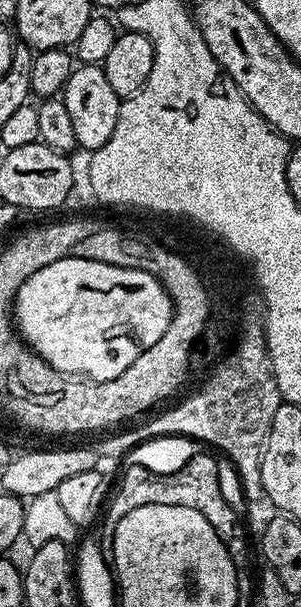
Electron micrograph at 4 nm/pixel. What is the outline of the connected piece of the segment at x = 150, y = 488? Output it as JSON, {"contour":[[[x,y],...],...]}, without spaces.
{"contour":[[[196,451],[191,459],[180,470],[172,474],[157,474],[145,465],[128,464],[123,478],[119,481],[119,490],[106,502],[105,517],[107,513],[108,526],[114,527],[116,523],[129,511],[137,507],[149,507],[150,505],[164,505],[165,507],[189,507],[205,519],[209,519],[209,527],[217,531],[217,535],[227,539],[233,535],[233,529],[237,526],[235,509],[227,502],[223,494],[223,481],[219,478],[219,465],[203,451]]]}

